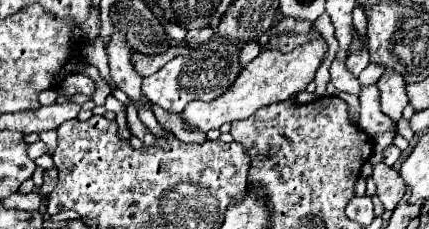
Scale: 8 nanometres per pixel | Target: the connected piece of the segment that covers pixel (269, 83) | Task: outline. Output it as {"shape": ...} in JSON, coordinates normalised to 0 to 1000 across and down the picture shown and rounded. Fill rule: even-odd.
{"shape":[[[751,157],[718,175],[713,192],[685,210],[671,236],[657,236],[653,218],[611,218],[606,245],[597,245],[564,314],[564,332],[555,332],[550,367],[527,402],[527,419],[517,419],[517,437],[503,437],[499,454],[480,454],[480,445],[443,445],[434,463],[434,489],[424,489],[420,507],[452,559],[485,576],[494,559],[513,559],[527,533],[545,533],[545,524],[564,524],[587,507],[601,472],[639,454],[639,445],[667,445],[681,419],[690,419],[695,402],[713,393],[713,376],[732,349],[732,323],[741,306],[741,288],[751,279],[755,245],[765,227],[765,192]]]}

